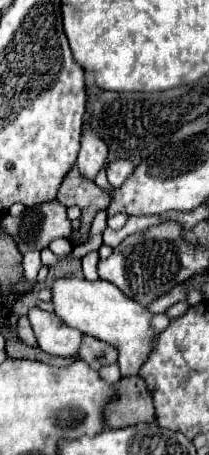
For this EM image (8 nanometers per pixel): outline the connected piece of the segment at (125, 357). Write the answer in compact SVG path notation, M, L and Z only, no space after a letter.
M77 276L55 278L51 286L51 302L57 318L61 318L67 326L79 330L81 334L89 334L107 344L113 344L119 350L117 362L121 376L135 376L149 358L149 352L153 352L153 344L157 340L151 330L153 314L149 314L145 306L123 296L121 290L117 290L115 284L109 284L107 280L91 282Z

